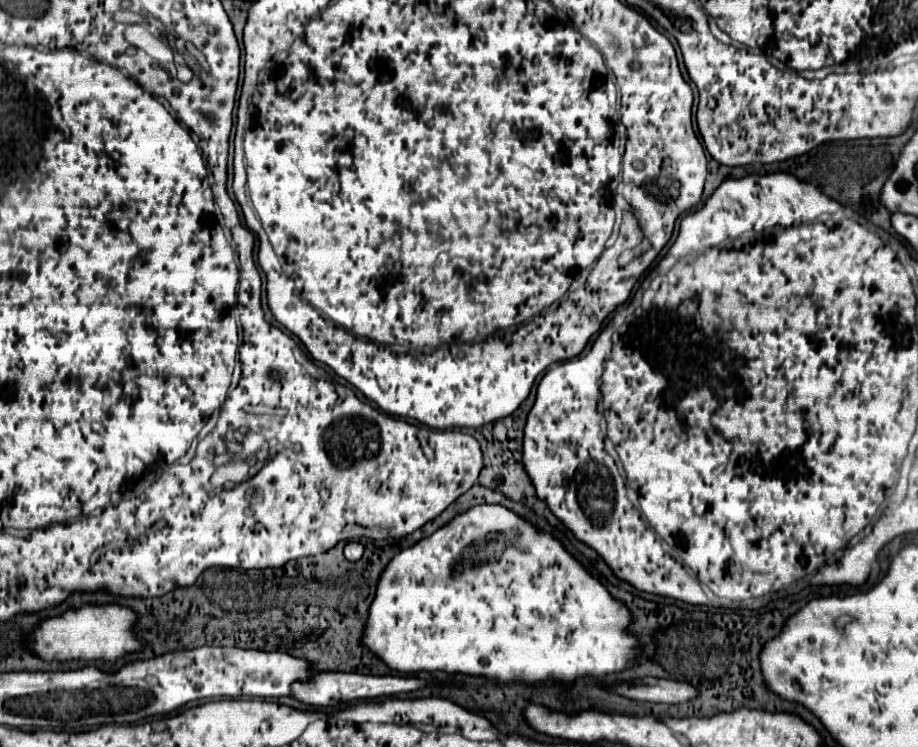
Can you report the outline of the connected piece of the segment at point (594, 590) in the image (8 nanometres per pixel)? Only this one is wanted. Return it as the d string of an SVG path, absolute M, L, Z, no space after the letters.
M485 504L485 506L475 506L469 512L455 516L447 526L439 528L429 538L417 542L413 548L399 552L389 562L389 566L383 570L379 584L377 584L377 596L375 596L371 610L369 610L369 620L367 620L363 644L367 648L371 648L371 652L375 656L379 656L383 662L387 662L391 668L397 668L407 674L419 672L419 670L425 670L425 672L443 670L449 674L457 672L457 674L475 674L475 676L495 678L497 684L501 684L501 682L531 682L531 680L535 682L535 680L549 680L549 678L563 682L563 684L571 684L573 680L577 680L581 676L601 678L603 674L619 672L619 670L625 670L627 666L633 666L633 662L639 656L639 642L637 642L637 638L633 638L625 632L629 622L631 622L629 610L621 602L617 602L605 590L605 586L599 580L595 580L549 532L533 528L529 522L521 520L519 516L515 516L513 512L509 512L503 506L487 506Z

